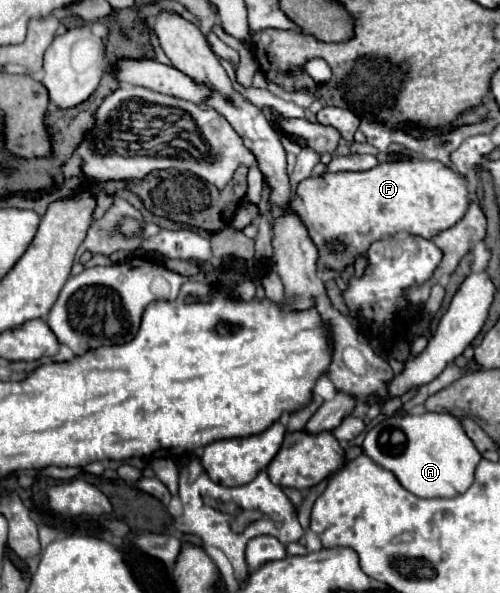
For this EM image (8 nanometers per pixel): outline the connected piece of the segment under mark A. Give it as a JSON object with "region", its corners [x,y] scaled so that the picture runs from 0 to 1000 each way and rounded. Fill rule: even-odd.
{"region":[[[852,693],[844,700],[788,700],[732,730],[724,757],[748,781],[784,794],[808,818],[808,825],[816,825],[832,838],[904,841],[928,831],[944,818],[952,788],[964,777],[964,764],[932,734],[920,707],[900,696]],[[788,727],[804,727],[812,734],[812,744],[788,750]]]}

